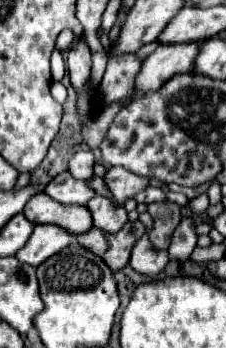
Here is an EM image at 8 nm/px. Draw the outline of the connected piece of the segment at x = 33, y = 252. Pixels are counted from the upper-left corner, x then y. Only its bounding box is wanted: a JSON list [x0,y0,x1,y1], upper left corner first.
[16,225,72,267]

